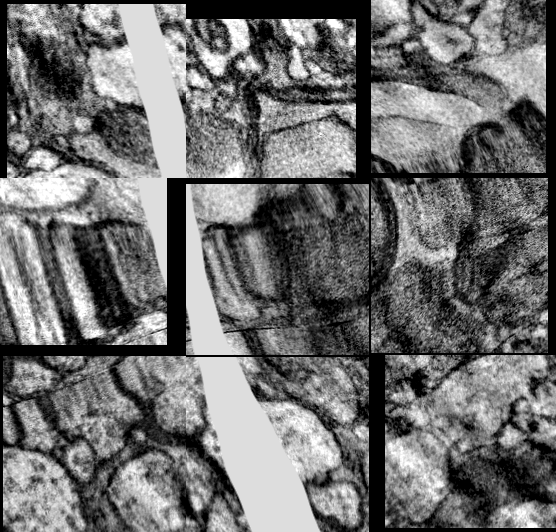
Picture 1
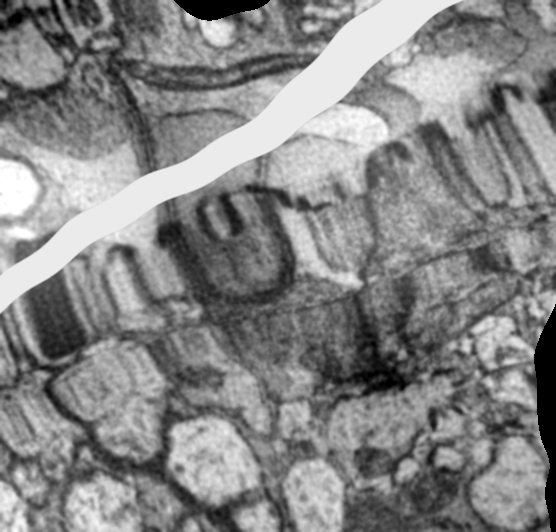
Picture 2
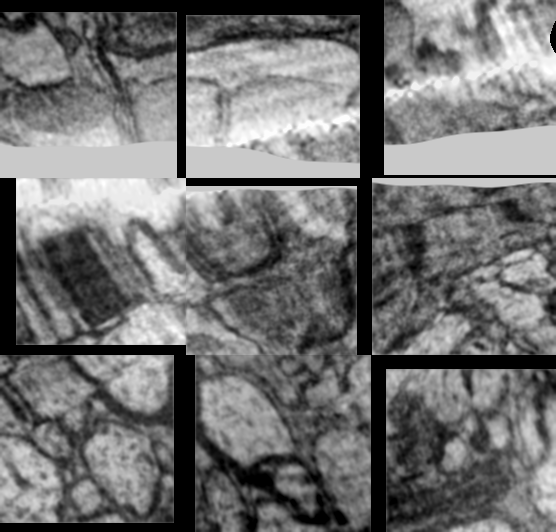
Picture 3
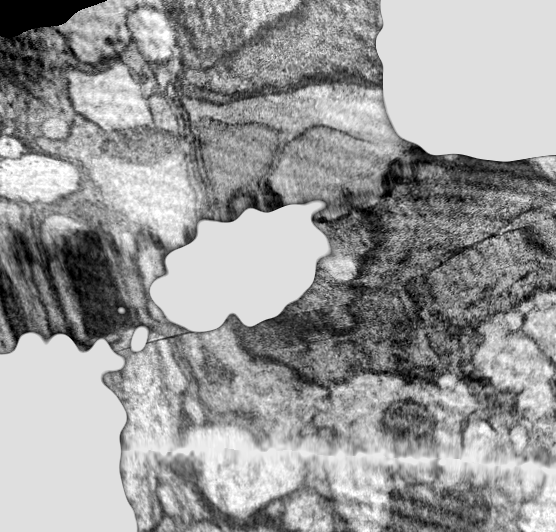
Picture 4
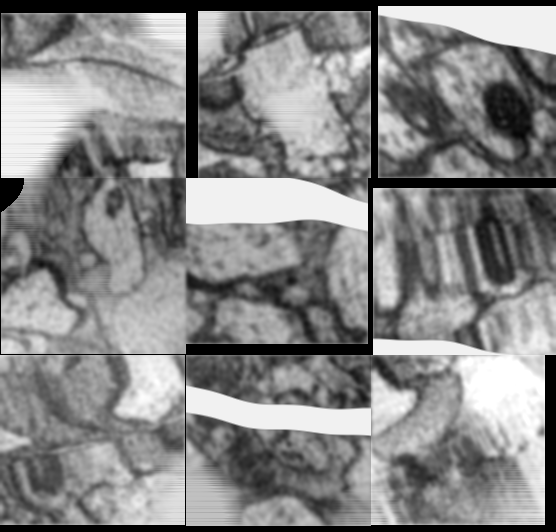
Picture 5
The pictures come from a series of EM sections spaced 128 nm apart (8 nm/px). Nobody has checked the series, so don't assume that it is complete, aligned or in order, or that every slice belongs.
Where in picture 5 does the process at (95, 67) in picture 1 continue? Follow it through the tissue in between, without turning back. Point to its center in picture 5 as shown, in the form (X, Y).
(108, 219)

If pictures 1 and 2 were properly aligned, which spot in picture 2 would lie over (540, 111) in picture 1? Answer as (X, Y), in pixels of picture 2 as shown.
(448, 130)

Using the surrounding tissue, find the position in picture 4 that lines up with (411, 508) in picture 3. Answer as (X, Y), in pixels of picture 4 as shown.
(409, 516)

